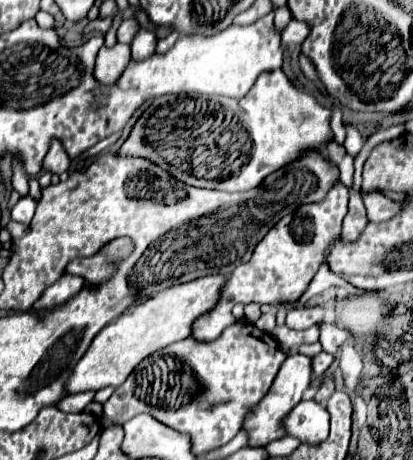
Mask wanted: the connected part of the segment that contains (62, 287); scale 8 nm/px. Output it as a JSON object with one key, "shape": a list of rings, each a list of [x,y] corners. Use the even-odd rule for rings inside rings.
{"shape":[[[64,275],[60,277],[60,281],[52,283],[40,297],[40,301],[36,301],[34,309],[50,309],[56,305],[62,305],[66,299],[70,299],[74,293],[78,293],[84,287],[84,279],[76,277],[76,275]]]}

